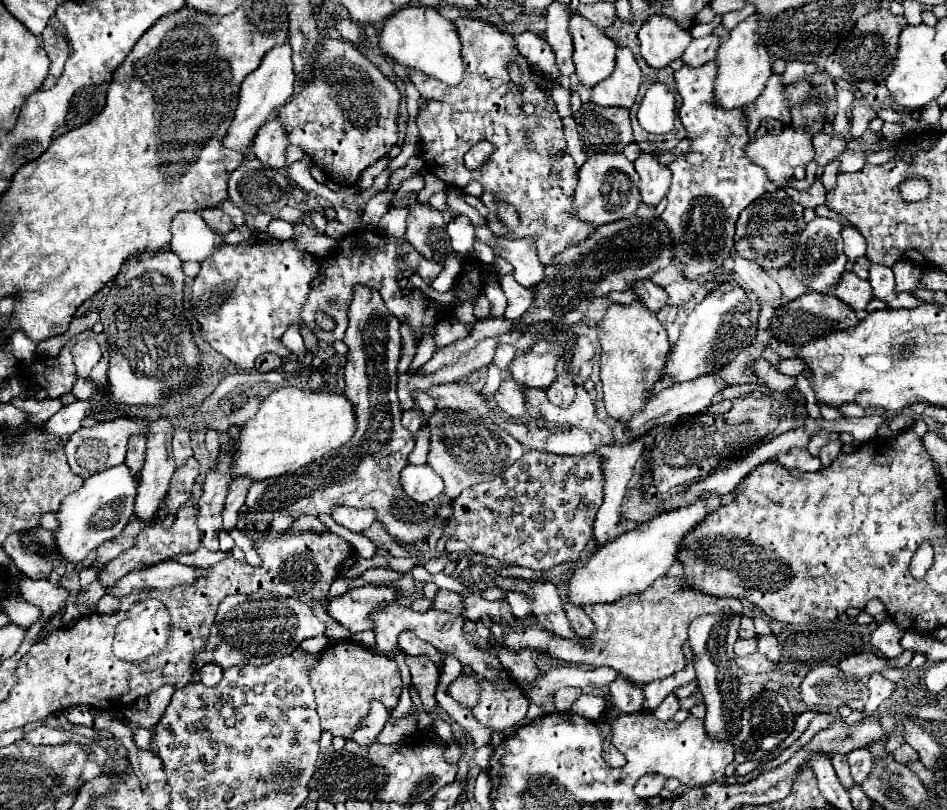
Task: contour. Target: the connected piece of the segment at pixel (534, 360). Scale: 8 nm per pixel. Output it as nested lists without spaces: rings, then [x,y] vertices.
[[[539,340],[527,354],[515,356],[509,364],[511,378],[519,386],[549,388],[555,380],[555,362],[563,356],[563,348],[557,342]]]

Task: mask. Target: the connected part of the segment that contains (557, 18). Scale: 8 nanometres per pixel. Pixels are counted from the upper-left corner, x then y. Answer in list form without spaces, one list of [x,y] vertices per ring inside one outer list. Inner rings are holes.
[[[553,2],[547,8],[545,18],[547,18],[547,30],[545,30],[547,42],[557,56],[557,66],[559,66],[561,74],[569,76],[571,72],[575,72],[573,58],[571,58],[571,32],[567,30],[567,22],[571,18],[571,8],[569,8],[569,4]]]

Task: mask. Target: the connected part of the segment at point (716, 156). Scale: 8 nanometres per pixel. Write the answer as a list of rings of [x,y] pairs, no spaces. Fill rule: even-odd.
[[[717,62],[699,68],[683,66],[675,72],[677,90],[683,98],[679,118],[691,138],[691,152],[669,164],[673,182],[667,192],[667,208],[661,214],[675,242],[675,260],[683,264],[685,276],[695,278],[717,270],[733,248],[735,222],[743,208],[765,194],[767,172],[747,158],[747,118],[743,110],[725,110],[715,102]]]

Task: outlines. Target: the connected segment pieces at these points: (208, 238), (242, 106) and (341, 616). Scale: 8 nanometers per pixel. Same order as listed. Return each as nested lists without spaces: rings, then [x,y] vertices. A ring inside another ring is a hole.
[[[179,212],[171,222],[171,232],[171,250],[183,262],[203,262],[223,244],[223,236],[211,230],[197,212]]]
[[[289,42],[281,44],[281,46],[275,46],[271,48],[257,70],[253,70],[241,84],[241,96],[239,96],[239,106],[237,106],[237,112],[235,112],[235,120],[231,122],[229,126],[229,132],[227,136],[223,138],[223,144],[227,148],[233,148],[233,150],[241,150],[245,154],[249,154],[249,148],[251,148],[251,142],[257,134],[257,130],[267,122],[267,116],[279,108],[281,104],[285,104],[293,90],[295,90],[295,74],[293,74],[293,50],[289,46]]]
[[[367,584],[361,588],[347,590],[345,594],[337,596],[337,598],[331,598],[327,602],[325,610],[337,624],[341,624],[351,634],[355,634],[355,632],[363,632],[363,630],[371,628],[371,624],[367,620],[371,610],[375,610],[379,604],[395,600],[395,598],[397,598],[397,594],[391,588]]]

